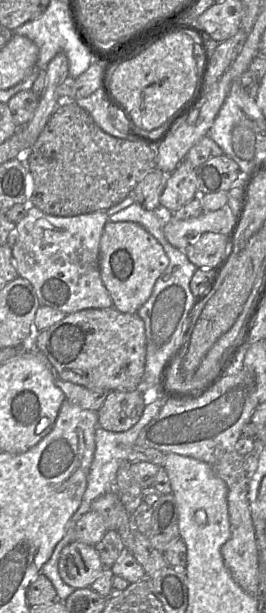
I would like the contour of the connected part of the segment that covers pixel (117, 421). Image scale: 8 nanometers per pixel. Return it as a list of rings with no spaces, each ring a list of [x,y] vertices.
[[[139,390],[110,391],[97,411],[99,426],[111,432],[127,431],[139,421],[144,408]]]

